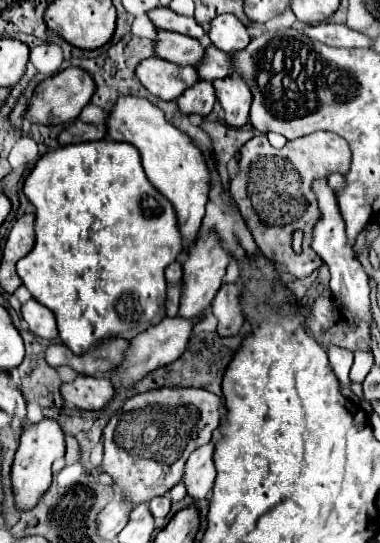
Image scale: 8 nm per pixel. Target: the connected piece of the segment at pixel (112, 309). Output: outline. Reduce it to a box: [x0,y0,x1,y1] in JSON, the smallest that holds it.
[16,139,182,355]

